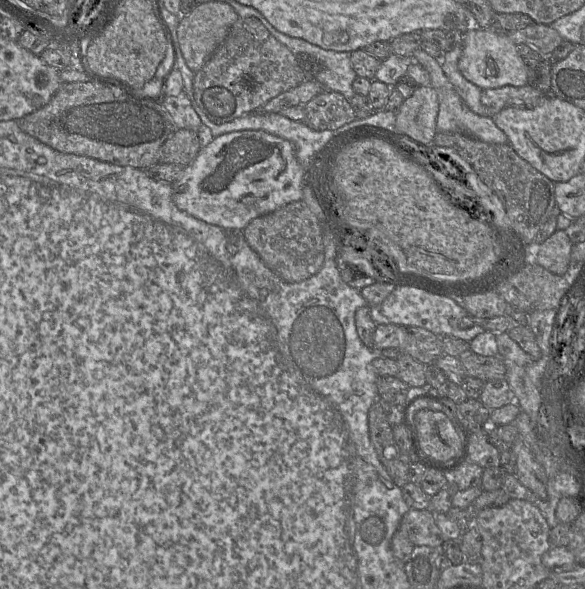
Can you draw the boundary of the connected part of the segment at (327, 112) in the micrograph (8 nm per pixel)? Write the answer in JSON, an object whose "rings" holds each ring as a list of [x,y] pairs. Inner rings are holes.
{"rings":[[[323,90],[304,108],[305,124],[315,131],[335,130],[356,119],[350,102],[336,91]]]}

